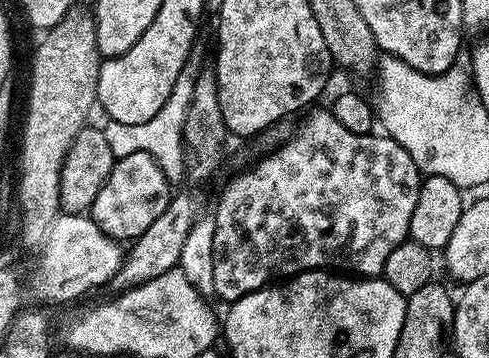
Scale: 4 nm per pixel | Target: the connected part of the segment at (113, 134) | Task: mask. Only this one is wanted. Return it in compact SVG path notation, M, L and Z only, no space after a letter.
M190 55L183 71L179 71L175 83L169 87L167 103L163 103L163 107L159 107L159 115L151 115L151 119L147 119L147 123L124 125L112 119L104 122L103 128L107 135L107 144L111 146L114 158L135 155L135 151L143 151L147 155L151 155L155 159L155 163L159 163L170 186L180 186L177 184L183 179L186 180L187 154L184 141L184 121L191 103L198 72L197 57Z

